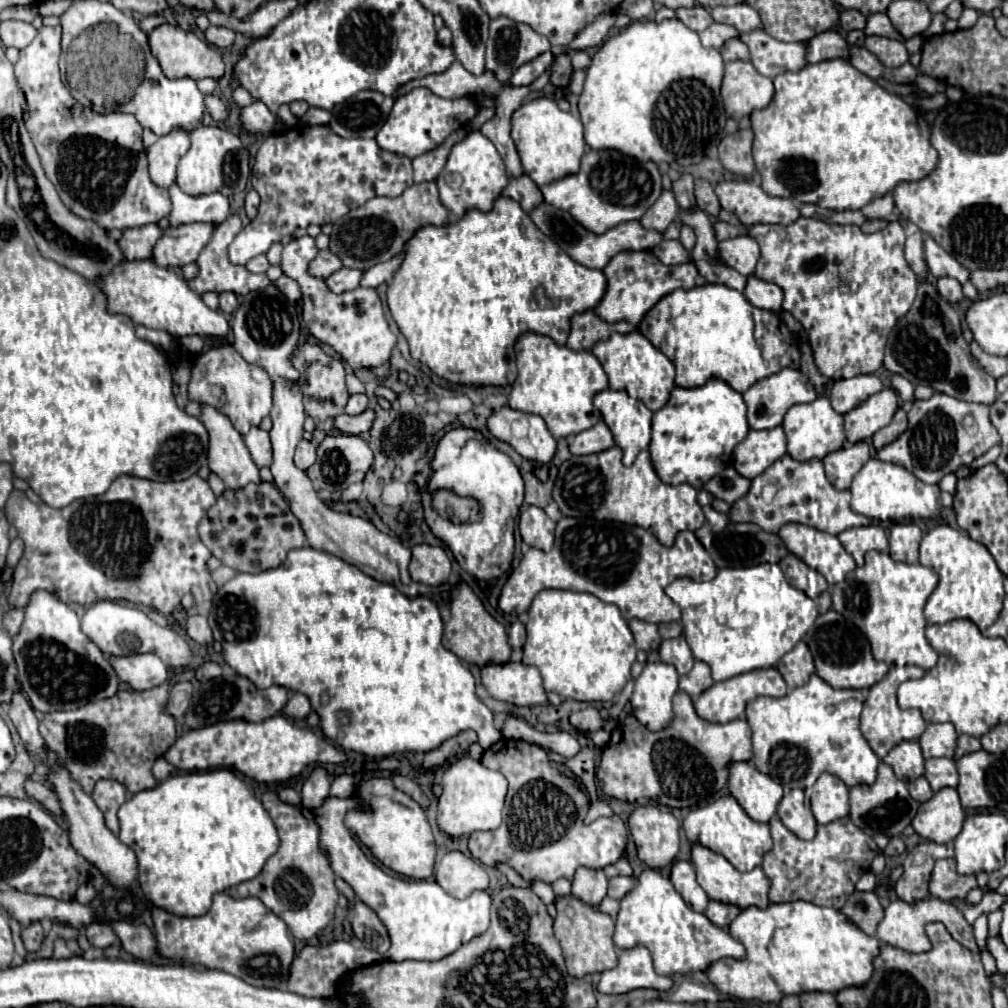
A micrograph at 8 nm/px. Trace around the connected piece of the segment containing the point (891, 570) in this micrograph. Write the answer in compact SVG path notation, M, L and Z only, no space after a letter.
M868 552L866 564L846 576L844 582L832 586L832 606L846 620L852 620L868 638L876 660L906 666L916 664L930 670L938 662L938 652L930 646L924 630L924 604L934 592L938 576L922 564L894 562L886 552Z

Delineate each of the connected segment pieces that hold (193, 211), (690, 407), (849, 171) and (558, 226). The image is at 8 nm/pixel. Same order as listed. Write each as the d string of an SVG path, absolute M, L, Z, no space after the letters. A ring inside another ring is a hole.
M172 184L168 194L172 200L172 210L168 214L170 226L182 226L194 222L206 222L218 226L230 216L228 198L222 196L220 192L206 196L188 196L176 184Z
M712 378L698 388L674 388L666 406L652 416L652 442L648 450L654 470L666 484L688 482L700 490L700 484L724 470L726 460L748 430L742 394L728 388L722 380Z
M832 58L832 60L822 60L816 64L806 64L802 70L798 72L784 72L778 74L774 78L774 86L776 86L776 94L772 98L772 104L762 108L762 110L754 110L750 114L752 120L752 130L754 130L754 148L752 148L752 156L756 162L756 170L762 176L762 188L764 192L768 192L770 196L780 196L780 198L790 198L796 204L818 204L822 208L828 210L858 210L862 206L866 206L870 200L880 198L888 192L894 190L894 186L898 182L906 182L906 180L922 180L924 176L928 176L936 162L938 162L938 154L936 150L930 146L930 128L924 122L924 118L912 108L908 106L900 96L886 92L882 86L878 86L872 78L868 78L866 74L858 72L848 60L844 58Z
M548 202L536 204L532 208L532 212L530 212L530 218L540 228L540 232L546 234L550 240L554 240L572 260L576 260L578 264L584 264L588 268L596 268L596 270L602 270L616 252L654 248L662 240L662 236L658 232L642 228L642 224L636 222L636 220L634 222L624 222L624 224L620 224L616 228L610 228L608 232L604 232L604 234L598 236L598 234L586 230L584 226L580 226L568 212L558 210L552 204L548 204Z

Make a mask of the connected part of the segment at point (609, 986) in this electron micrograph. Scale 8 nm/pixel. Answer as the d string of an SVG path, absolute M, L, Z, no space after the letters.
M644 946L622 950L618 956L618 966L602 972L598 982L598 990L602 994L626 994L638 988L672 988L672 978L656 974L652 956Z

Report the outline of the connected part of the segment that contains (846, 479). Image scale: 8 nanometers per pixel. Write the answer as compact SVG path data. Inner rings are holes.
M856 442L844 446L836 452L830 452L824 460L824 470L828 472L828 480L836 484L836 488L850 488L852 478L860 472L860 468L870 460L870 450L866 442Z

